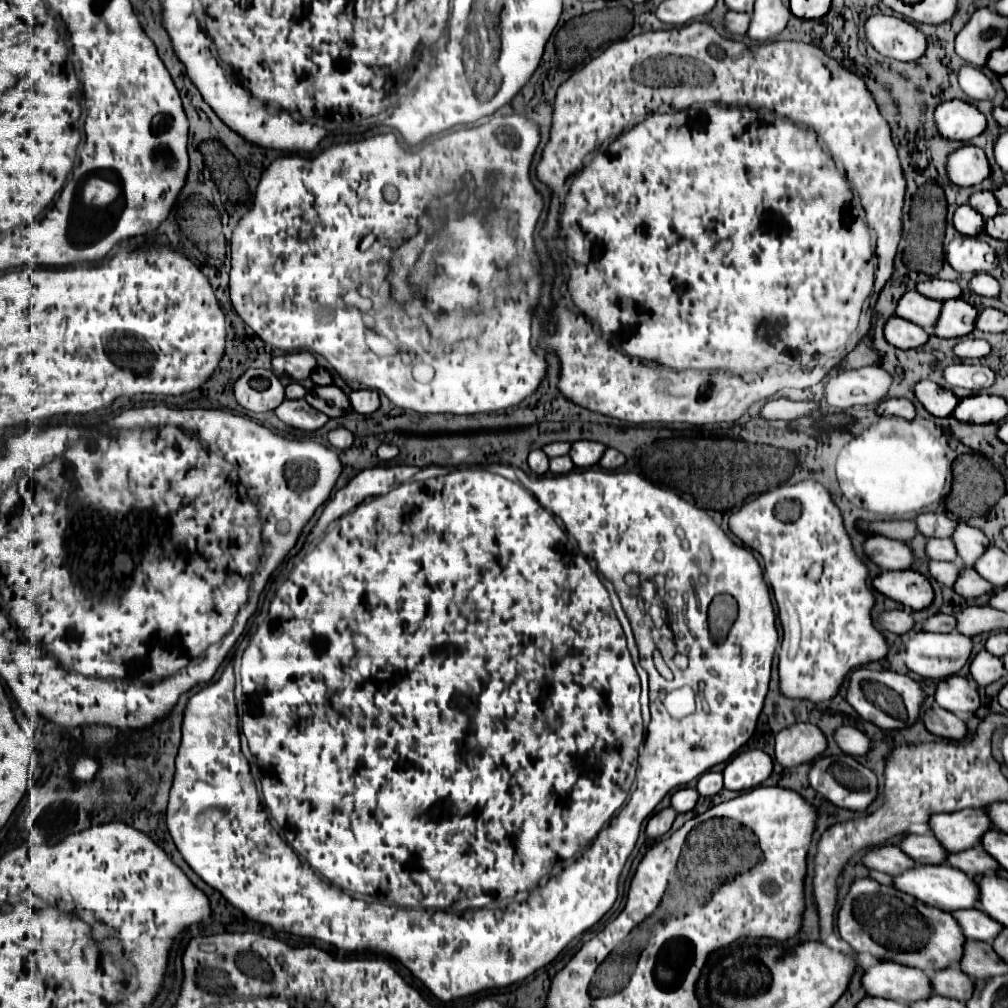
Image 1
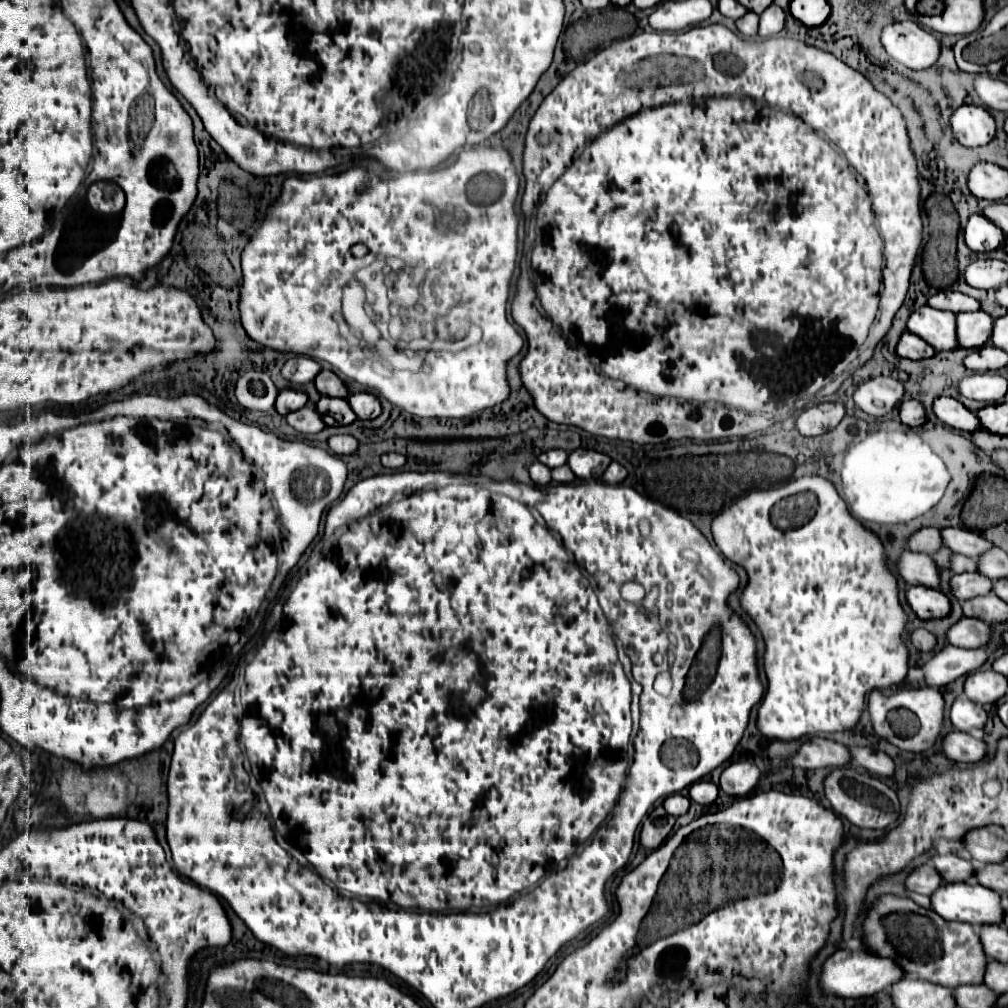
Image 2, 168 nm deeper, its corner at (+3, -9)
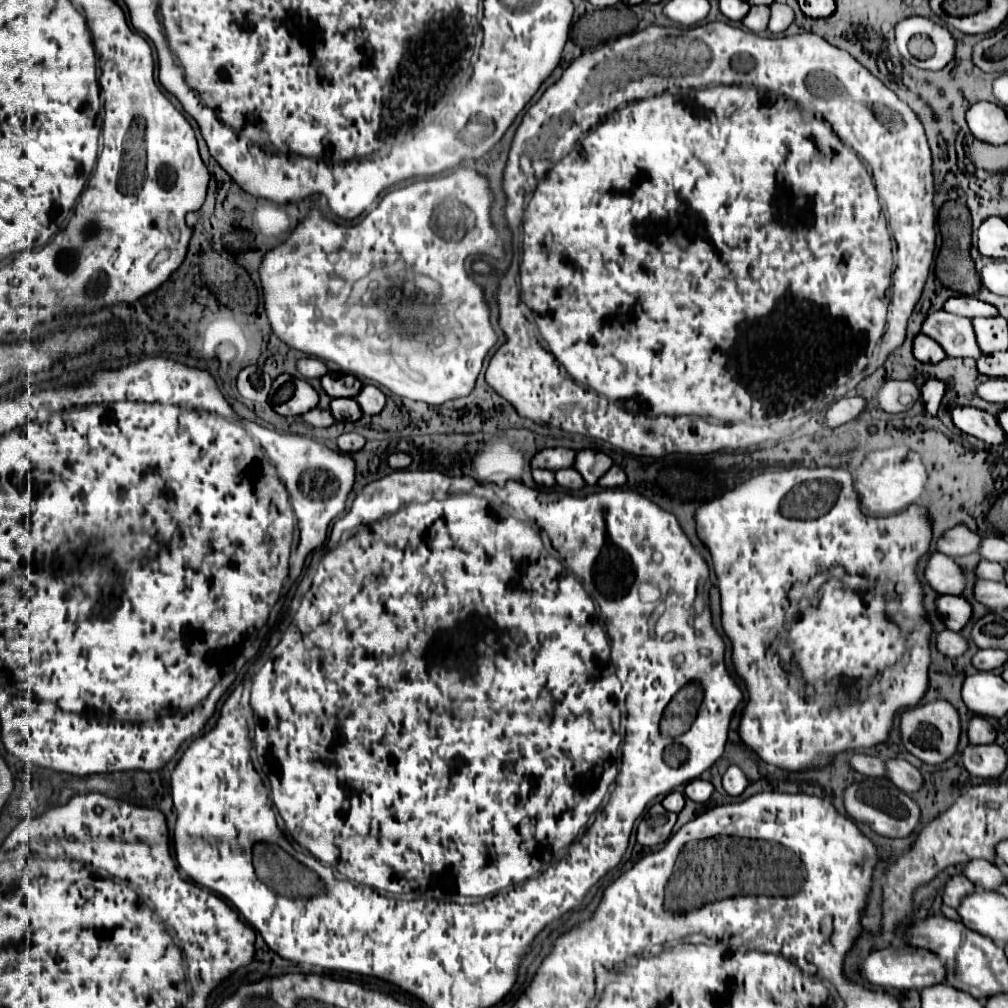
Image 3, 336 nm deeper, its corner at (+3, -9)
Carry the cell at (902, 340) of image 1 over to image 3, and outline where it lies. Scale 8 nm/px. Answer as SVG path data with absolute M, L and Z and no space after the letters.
M919 333L913 341L913 353L921 363L939 363L947 357L947 353L941 349L939 343L935 343L931 337Z

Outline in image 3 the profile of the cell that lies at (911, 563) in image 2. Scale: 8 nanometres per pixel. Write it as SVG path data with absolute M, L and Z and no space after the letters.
M943 553L931 555L925 567L925 579L941 595L961 595L965 589L963 569Z

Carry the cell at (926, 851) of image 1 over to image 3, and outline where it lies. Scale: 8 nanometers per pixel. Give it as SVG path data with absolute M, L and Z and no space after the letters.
M985 859L967 863L963 869L963 875L969 881L973 881L979 889L985 889L985 891L997 891L1001 885L1005 885L1005 879L1007 879L1007 875L1001 869L997 869L995 863Z

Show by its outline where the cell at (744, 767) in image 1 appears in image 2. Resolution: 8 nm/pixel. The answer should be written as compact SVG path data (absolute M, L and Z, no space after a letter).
M739 761L739 763L731 763L723 773L721 773L721 789L727 795L735 795L735 797L743 797L747 795L759 781L761 771L757 765L747 763L747 761Z

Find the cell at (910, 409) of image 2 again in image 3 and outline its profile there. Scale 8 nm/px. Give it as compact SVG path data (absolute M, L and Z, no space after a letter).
M927 379L927 383L923 383L920 391L926 412L930 415L937 415L941 399L945 395L945 383L941 383L939 379Z

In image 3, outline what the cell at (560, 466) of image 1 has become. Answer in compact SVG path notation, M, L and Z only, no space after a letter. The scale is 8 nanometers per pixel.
M571 467L571 469L561 469L561 471L557 471L555 477L557 477L557 483L559 483L561 487L565 487L565 489L577 491L577 489L583 489L583 487L585 487L585 479L581 479L579 471L573 469L573 467Z

